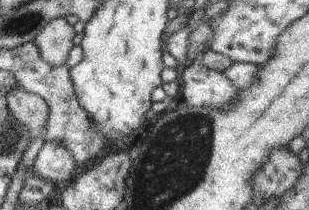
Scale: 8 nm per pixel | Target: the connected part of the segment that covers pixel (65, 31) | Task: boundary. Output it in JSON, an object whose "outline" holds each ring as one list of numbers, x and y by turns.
{"outline":[[59,17,45,25,33,41,45,62,51,66,61,66,67,62,75,35,73,25,67,23,65,17]]}

